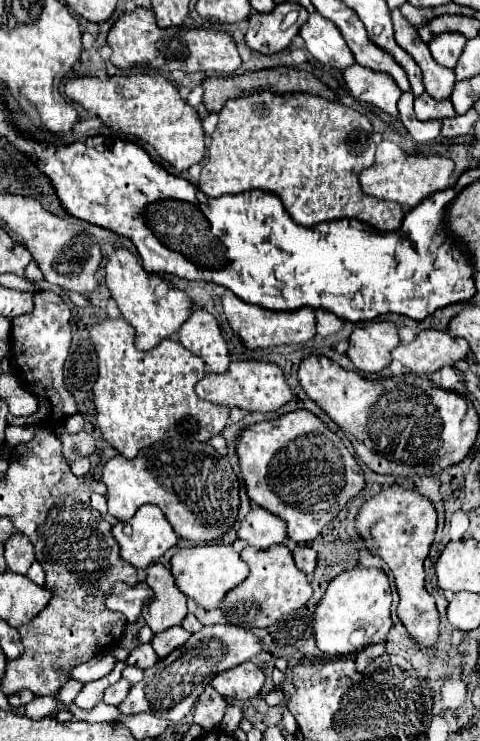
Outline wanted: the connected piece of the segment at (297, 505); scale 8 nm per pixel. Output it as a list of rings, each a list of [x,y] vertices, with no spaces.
[[[306,409],[284,413],[272,421],[254,423],[240,435],[236,455],[250,501],[284,519],[288,525],[288,537],[296,543],[312,543],[320,535],[322,527],[330,523],[344,509],[348,499],[358,495],[364,487],[364,473],[358,461],[344,447],[342,439]]]

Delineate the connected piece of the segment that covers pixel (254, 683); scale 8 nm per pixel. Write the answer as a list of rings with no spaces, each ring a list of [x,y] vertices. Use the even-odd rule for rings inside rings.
[[[252,661],[240,663],[228,671],[222,671],[212,679],[212,687],[226,699],[252,699],[264,685],[264,671]]]

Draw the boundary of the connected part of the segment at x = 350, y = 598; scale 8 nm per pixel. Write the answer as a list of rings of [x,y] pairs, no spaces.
[[[356,567],[352,571],[340,573],[330,581],[326,595],[314,611],[316,647],[328,657],[342,657],[358,653],[366,645],[382,643],[392,627],[390,603],[390,581],[382,569]]]

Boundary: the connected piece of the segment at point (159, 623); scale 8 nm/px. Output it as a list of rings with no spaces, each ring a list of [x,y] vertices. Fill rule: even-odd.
[[[154,563],[146,573],[146,585],[154,591],[154,597],[142,609],[144,621],[154,633],[180,625],[186,617],[186,595],[176,587],[170,569]]]

